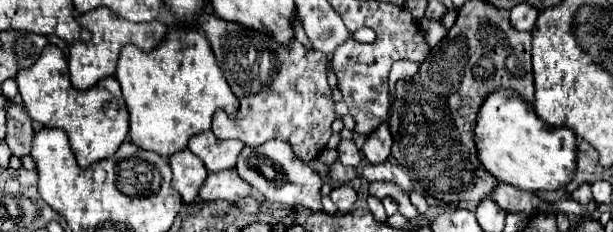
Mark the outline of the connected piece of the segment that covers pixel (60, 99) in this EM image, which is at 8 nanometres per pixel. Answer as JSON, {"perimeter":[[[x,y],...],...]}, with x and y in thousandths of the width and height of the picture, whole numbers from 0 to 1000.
{"perimeter":[[[78,190],[52,293],[26,319],[26,362],[36,414],[36,448],[49,509],[72,534],[75,552],[101,552],[124,655],[124,690],[134,724],[183,672],[209,586],[206,448],[196,397],[196,362],[186,328],[170,336],[150,388],[127,397],[114,362],[111,276],[101,216]]]}

